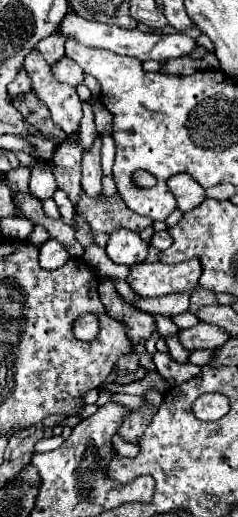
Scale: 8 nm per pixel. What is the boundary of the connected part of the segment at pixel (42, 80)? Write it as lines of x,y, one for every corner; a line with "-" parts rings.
40,53
26,55
24,67
28,69
34,91
48,105
54,123
68,135
76,131
82,119
82,101
76,89
66,83
56,83
50,75
50,65

